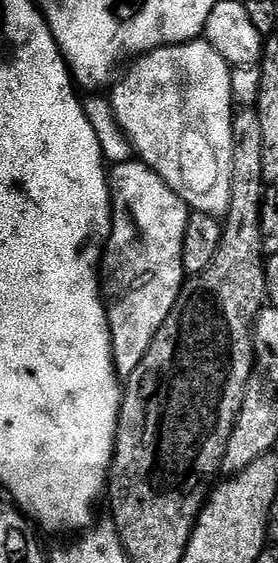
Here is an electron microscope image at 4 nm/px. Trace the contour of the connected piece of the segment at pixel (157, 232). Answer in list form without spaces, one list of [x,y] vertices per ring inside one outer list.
[[[142,162],[116,163],[109,176],[113,211],[111,239],[101,261],[101,291],[107,305],[115,370],[120,377],[127,378],[143,363],[143,367],[148,363],[179,300],[185,279],[183,247],[189,209],[183,199]]]

